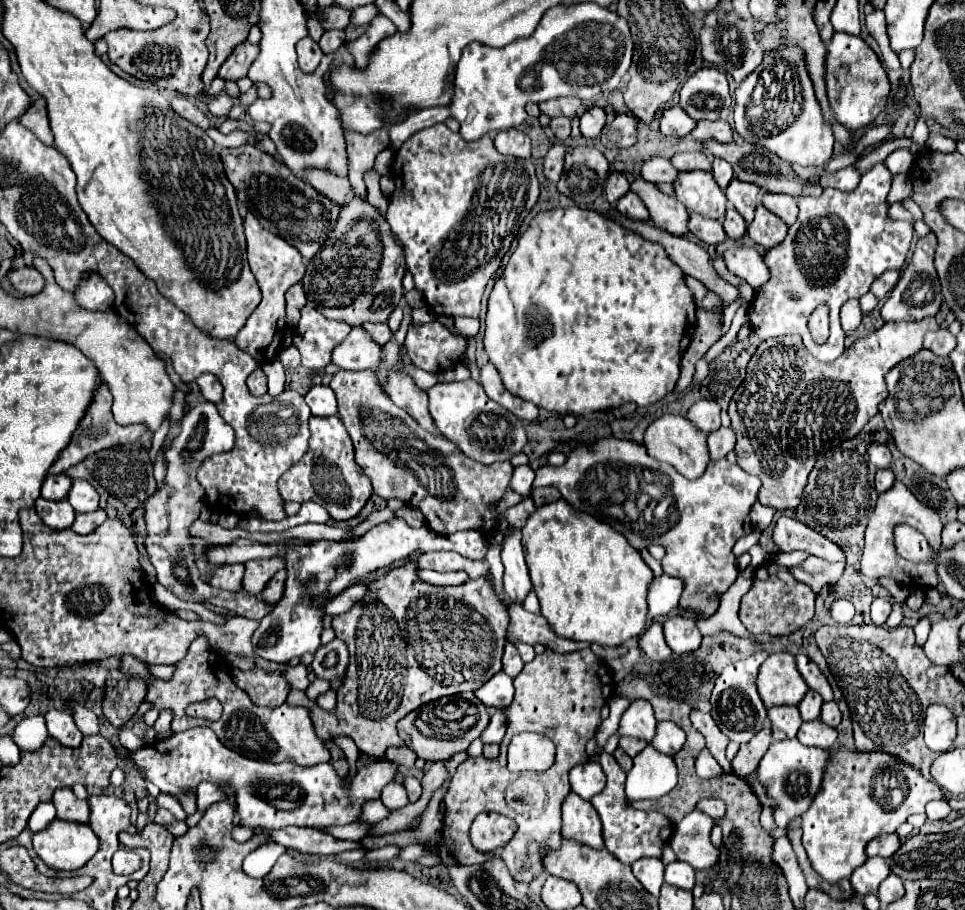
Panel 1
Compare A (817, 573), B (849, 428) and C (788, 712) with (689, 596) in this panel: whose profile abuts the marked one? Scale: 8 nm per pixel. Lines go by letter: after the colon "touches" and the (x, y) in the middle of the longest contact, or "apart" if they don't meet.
A: apart
B: touches (751, 474)
C: apart

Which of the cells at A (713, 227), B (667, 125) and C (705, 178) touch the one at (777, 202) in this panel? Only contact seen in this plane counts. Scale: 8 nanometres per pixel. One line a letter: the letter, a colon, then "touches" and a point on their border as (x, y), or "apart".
A: apart
B: apart
C: apart

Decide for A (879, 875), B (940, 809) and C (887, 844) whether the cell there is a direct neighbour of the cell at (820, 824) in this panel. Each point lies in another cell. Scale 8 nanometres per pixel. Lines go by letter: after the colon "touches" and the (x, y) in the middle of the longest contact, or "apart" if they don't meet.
A: touches (856, 868)
B: touches (932, 800)
C: touches (873, 838)

